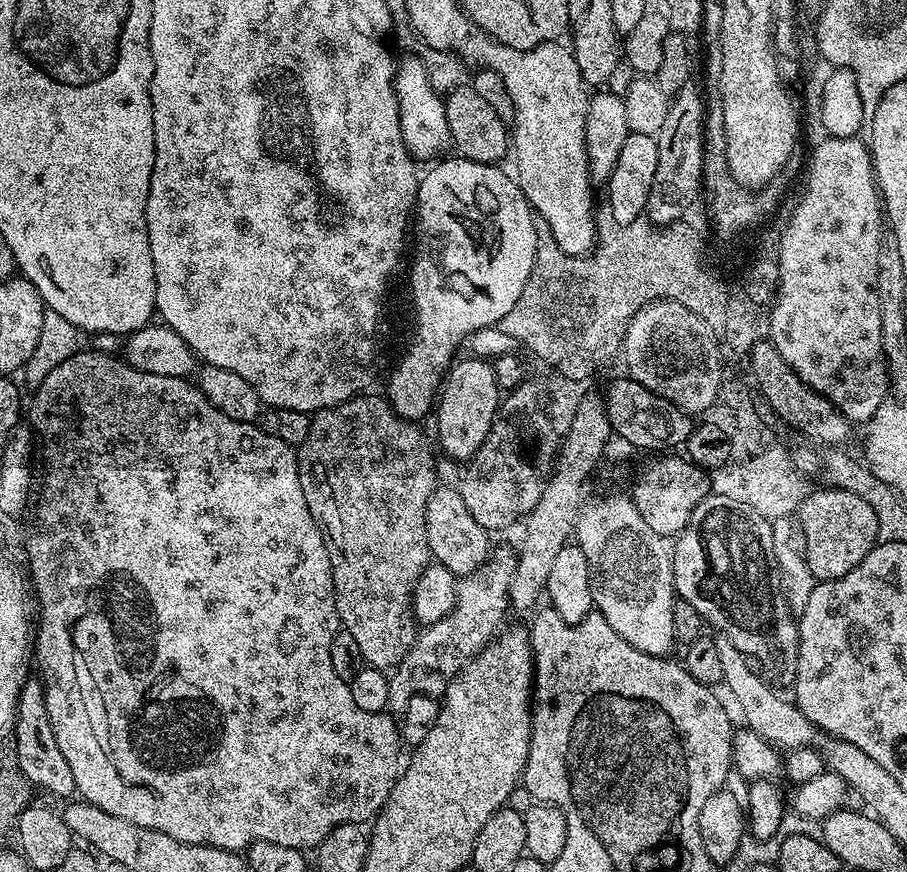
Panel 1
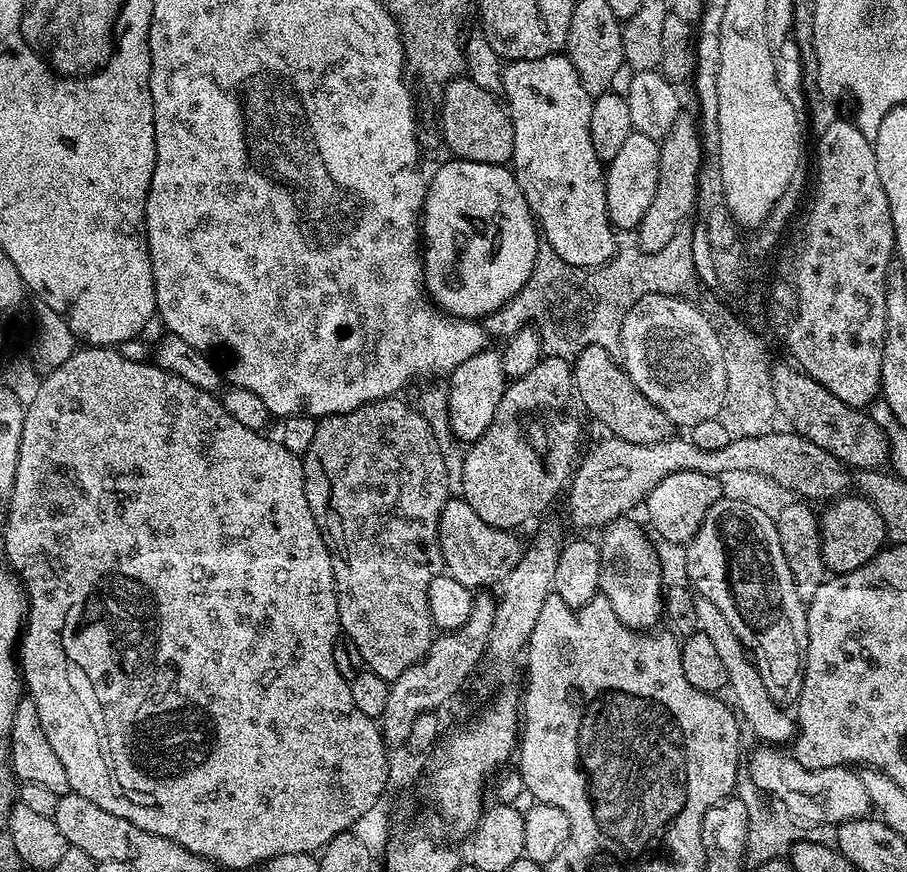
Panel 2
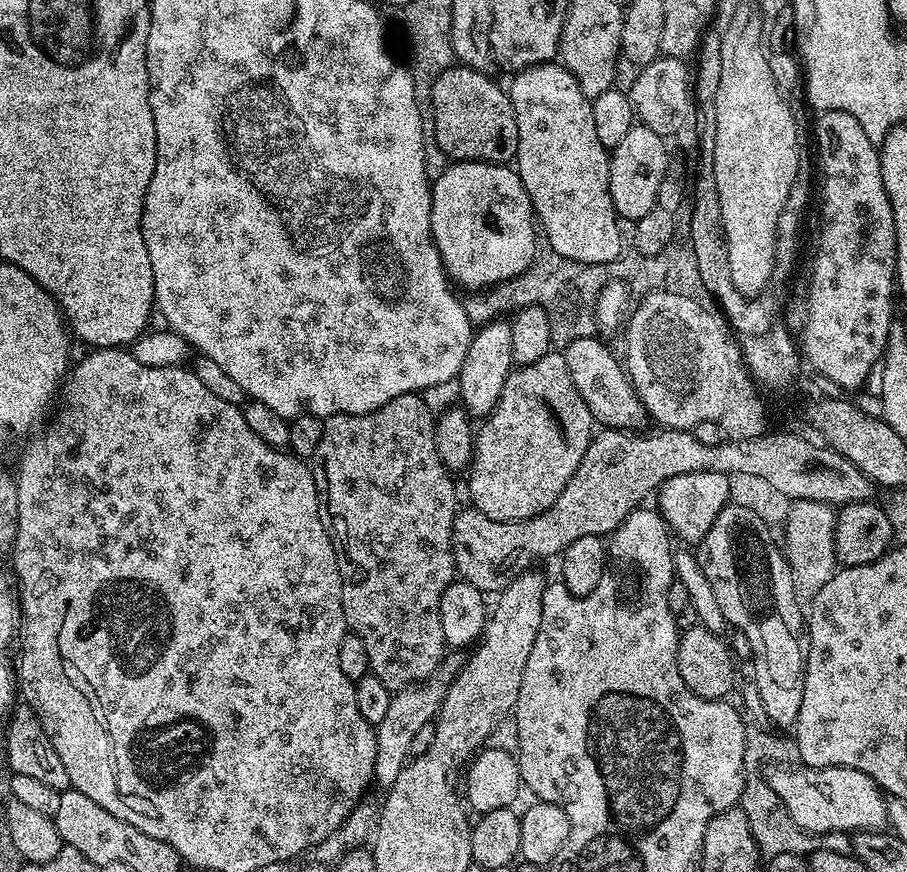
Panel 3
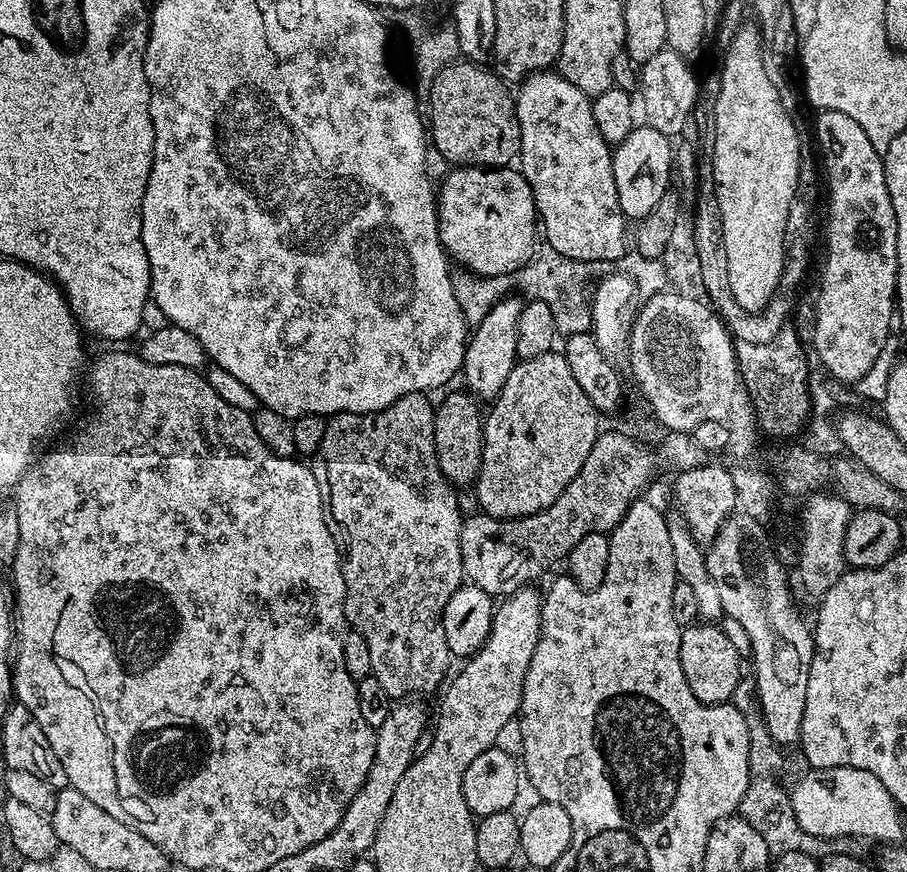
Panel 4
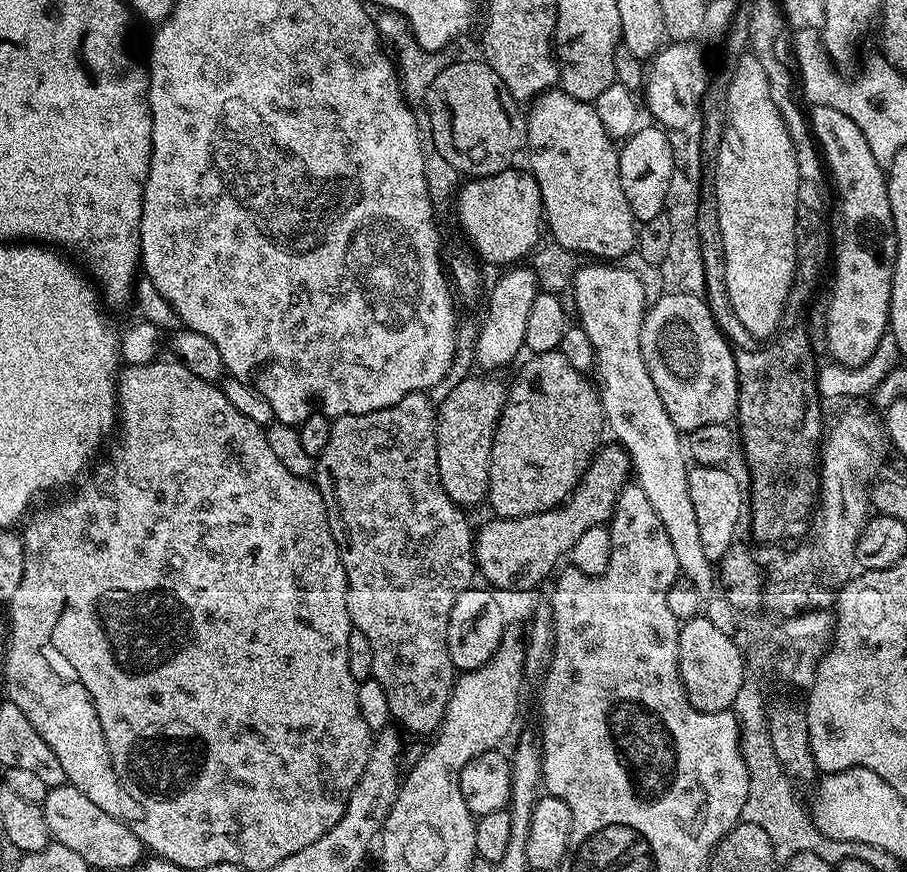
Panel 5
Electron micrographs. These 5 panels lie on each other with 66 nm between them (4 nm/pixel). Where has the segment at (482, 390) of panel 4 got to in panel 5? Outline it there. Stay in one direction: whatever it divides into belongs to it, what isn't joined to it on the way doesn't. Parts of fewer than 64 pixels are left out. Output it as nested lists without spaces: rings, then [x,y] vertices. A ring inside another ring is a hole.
[[[512,266],[496,280],[492,293],[488,296],[488,309],[484,312],[484,321],[480,324],[480,333],[476,336],[477,369],[492,374],[496,368],[504,368],[519,352],[525,351],[526,321],[530,306],[534,302],[538,285],[536,273],[528,266]]]

